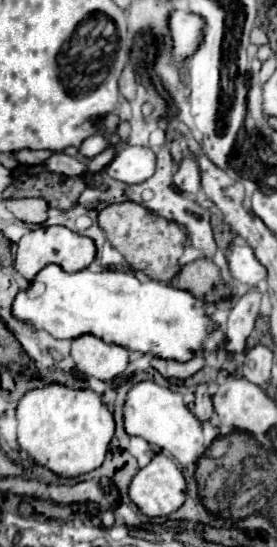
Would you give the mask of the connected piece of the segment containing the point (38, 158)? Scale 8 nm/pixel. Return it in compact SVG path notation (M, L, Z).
M20 150L16 154L16 160L22 164L44 164L50 156L50 150Z

